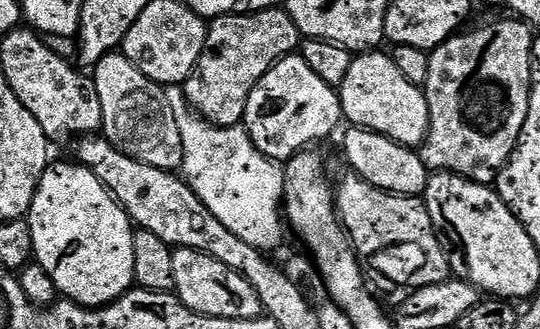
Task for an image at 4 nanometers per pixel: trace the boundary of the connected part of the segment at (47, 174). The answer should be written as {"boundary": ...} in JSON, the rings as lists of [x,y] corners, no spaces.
{"boundary":[[[76,161],[70,163],[50,162],[41,173],[37,182],[37,192],[27,216],[35,262],[47,273],[51,273],[51,281],[55,281],[58,292],[66,300],[77,303],[80,307],[106,307],[120,299],[126,291],[134,286],[135,277],[135,245],[133,233],[135,224],[122,209],[120,203],[110,195],[101,184],[99,177],[91,173],[89,167],[82,167]]]}

